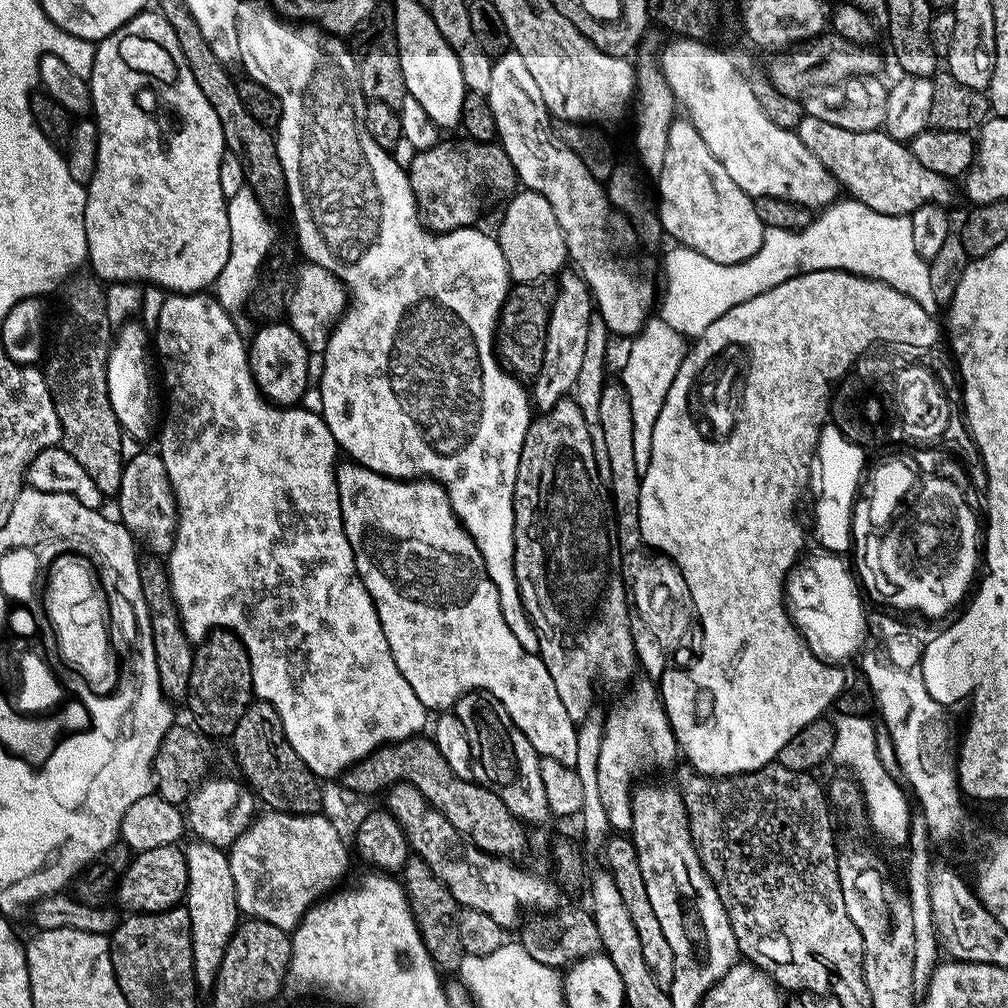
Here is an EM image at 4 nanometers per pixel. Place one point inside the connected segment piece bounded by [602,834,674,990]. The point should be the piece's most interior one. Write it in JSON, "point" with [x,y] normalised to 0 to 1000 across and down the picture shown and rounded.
{"point":[615,847]}

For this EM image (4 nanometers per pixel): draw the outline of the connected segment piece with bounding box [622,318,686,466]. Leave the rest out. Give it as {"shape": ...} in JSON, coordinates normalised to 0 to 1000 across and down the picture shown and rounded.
{"shape":[[[657,315],[644,316],[639,323],[639,328],[626,338],[627,346],[619,357],[619,377],[617,383],[627,396],[627,408],[630,414],[639,418],[638,432],[635,433],[635,448],[631,448],[634,461],[645,454],[647,445],[647,428],[653,411],[657,411],[657,399],[661,399],[661,391],[673,371],[673,363],[677,363],[681,352],[681,337],[671,330],[666,323],[661,323]]]}

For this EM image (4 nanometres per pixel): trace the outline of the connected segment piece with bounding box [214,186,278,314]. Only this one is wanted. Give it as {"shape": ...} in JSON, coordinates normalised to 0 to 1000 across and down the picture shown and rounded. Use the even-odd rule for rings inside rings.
{"shape":[[[245,185],[236,188],[236,192],[226,195],[228,256],[224,256],[224,264],[220,264],[220,272],[216,272],[212,283],[214,298],[225,310],[237,311],[237,306],[247,301],[254,275],[262,265],[262,259],[266,257],[266,249],[275,241],[276,233],[274,234],[273,228],[270,227],[265,213],[267,214],[267,211],[258,201],[258,197]]]}

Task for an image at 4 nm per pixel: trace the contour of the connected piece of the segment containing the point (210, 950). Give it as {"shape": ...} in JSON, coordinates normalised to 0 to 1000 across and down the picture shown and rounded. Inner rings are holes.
{"shape":[[[194,833],[183,841],[183,854],[187,860],[187,886],[182,896],[188,907],[188,927],[192,942],[192,970],[195,981],[206,982],[214,974],[214,967],[220,958],[220,946],[232,927],[240,906],[234,894],[232,867],[228,867],[226,846],[203,833]]]}

